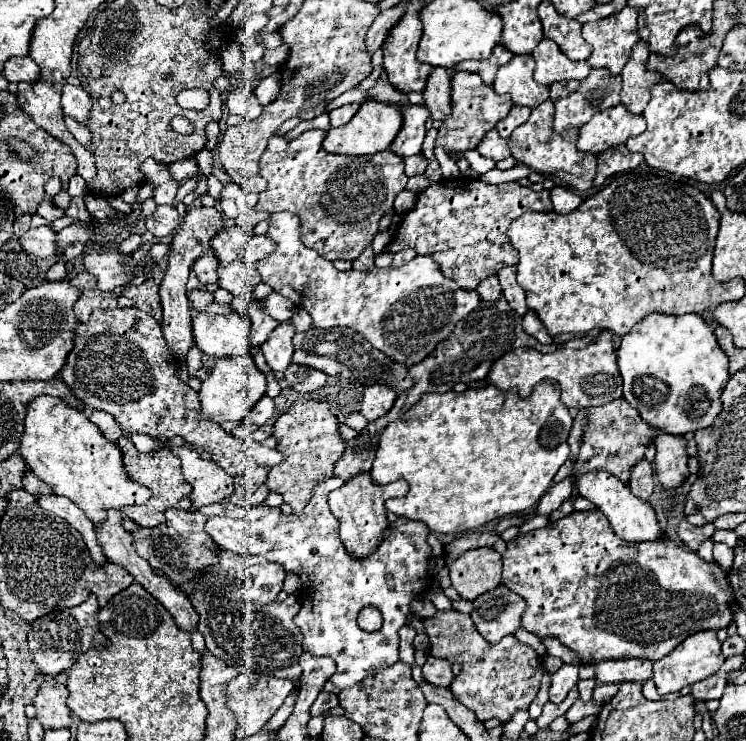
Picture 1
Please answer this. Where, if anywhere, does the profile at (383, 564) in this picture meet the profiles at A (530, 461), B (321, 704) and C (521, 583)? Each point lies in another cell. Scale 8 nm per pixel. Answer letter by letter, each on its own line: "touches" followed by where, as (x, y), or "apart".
A: touches (416, 520)
B: touches (330, 692)
C: apart

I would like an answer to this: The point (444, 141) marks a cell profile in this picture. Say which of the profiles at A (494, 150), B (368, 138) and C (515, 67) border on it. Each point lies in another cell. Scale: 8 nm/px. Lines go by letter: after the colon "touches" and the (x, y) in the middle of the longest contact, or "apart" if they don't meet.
A: touches (483, 136)
B: apart
C: touches (503, 93)

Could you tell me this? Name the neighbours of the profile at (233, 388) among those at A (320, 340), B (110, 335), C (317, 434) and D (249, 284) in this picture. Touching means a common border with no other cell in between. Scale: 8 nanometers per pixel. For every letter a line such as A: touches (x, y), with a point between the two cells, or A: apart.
A: apart
B: touches (202, 411)
C: apart
D: apart

